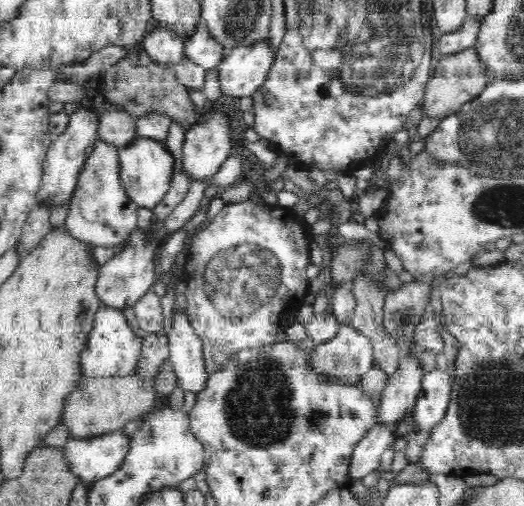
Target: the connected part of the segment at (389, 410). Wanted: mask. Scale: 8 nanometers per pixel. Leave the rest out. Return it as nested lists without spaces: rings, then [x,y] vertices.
[[[402,355],[399,359],[398,368],[388,375],[375,403],[374,425],[394,427],[413,408],[420,392],[423,372],[418,363],[414,357]]]

